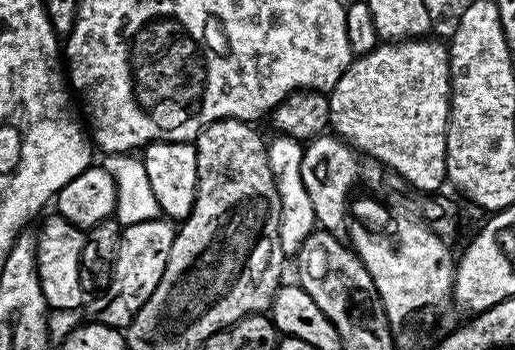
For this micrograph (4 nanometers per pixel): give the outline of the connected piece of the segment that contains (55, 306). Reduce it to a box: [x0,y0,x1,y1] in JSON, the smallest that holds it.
[35,212,87,311]

